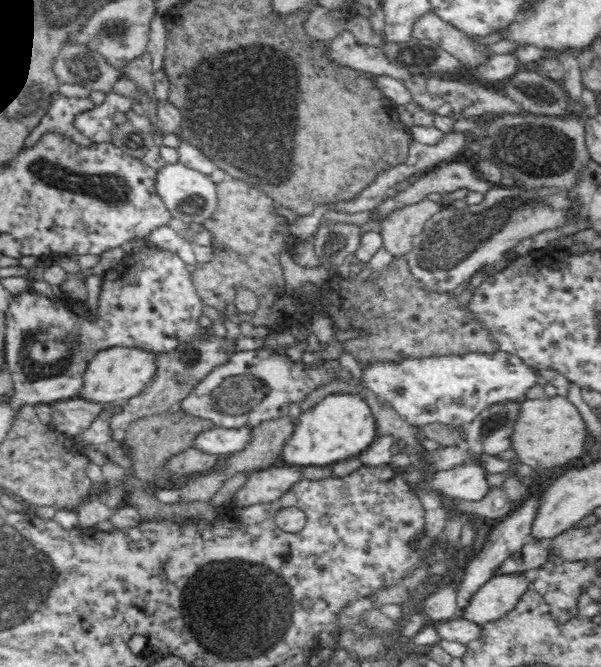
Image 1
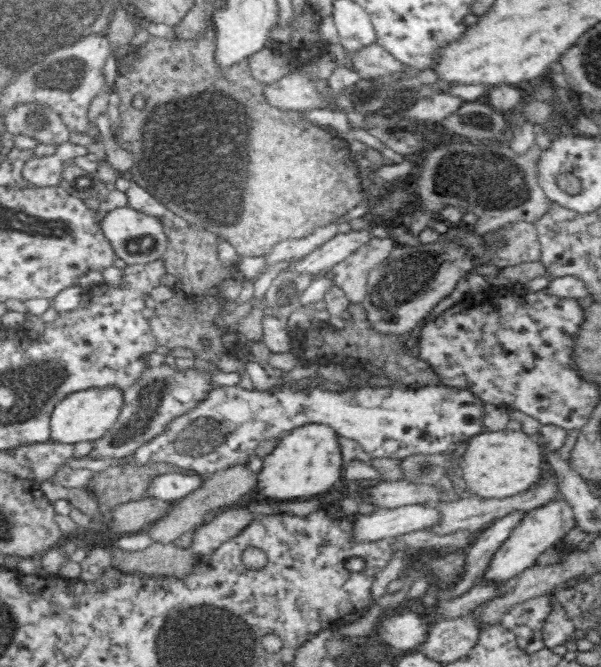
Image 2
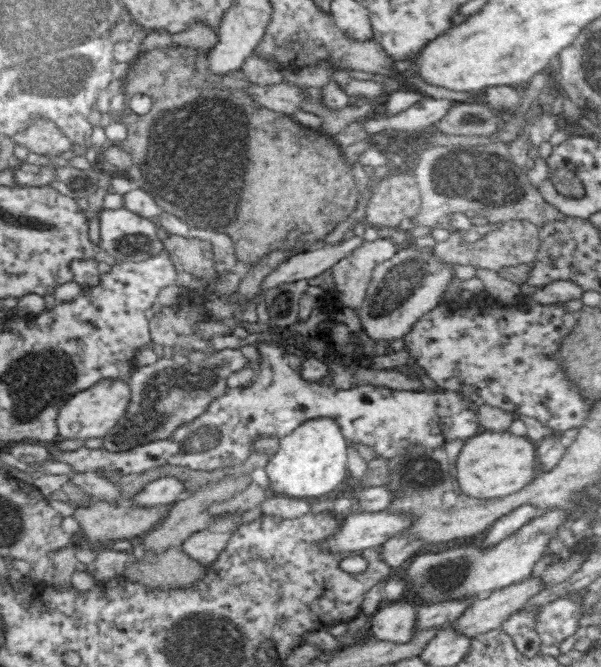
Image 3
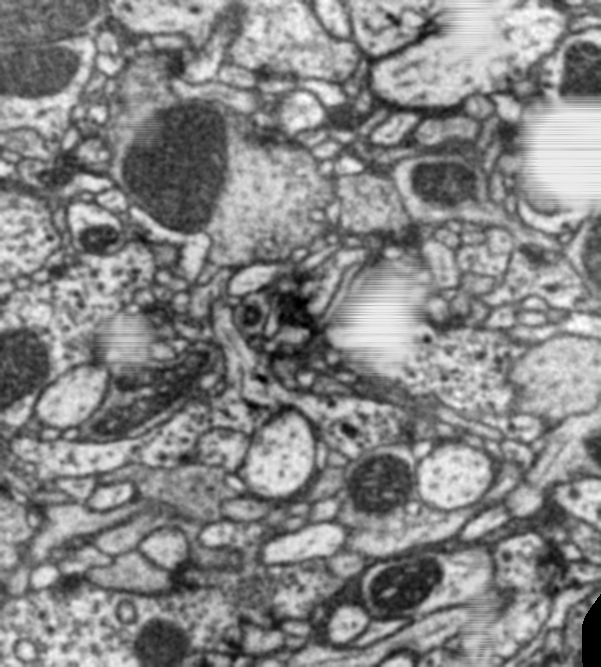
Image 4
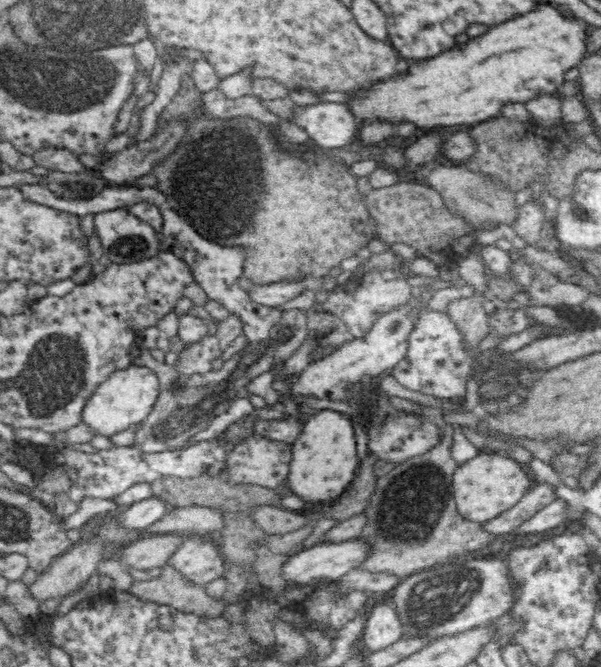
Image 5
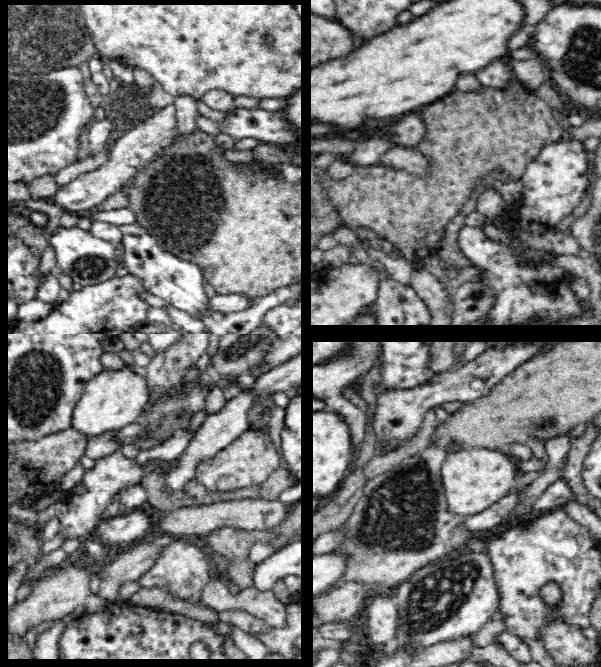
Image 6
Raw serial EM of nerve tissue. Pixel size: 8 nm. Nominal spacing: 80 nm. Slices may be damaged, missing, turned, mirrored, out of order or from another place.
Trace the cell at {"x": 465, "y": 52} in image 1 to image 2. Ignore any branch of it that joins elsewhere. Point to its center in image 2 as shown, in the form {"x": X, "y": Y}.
{"x": 373, "y": 61}

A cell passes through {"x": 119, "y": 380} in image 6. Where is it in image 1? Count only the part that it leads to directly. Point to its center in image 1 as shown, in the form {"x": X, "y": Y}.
{"x": 118, "y": 374}

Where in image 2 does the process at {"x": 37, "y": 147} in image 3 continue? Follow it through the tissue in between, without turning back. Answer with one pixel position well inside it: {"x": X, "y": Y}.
{"x": 30, "y": 120}

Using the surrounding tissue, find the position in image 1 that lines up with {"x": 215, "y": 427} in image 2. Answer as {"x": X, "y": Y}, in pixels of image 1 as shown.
{"x": 254, "y": 387}

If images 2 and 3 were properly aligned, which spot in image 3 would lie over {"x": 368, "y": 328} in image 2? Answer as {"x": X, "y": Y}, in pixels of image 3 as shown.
{"x": 368, "y": 328}

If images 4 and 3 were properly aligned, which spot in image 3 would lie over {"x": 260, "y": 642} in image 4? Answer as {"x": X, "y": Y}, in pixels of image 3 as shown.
{"x": 302, "y": 640}

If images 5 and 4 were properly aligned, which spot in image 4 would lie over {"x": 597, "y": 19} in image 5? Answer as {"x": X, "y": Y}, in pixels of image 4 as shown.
{"x": 558, "y": 10}

